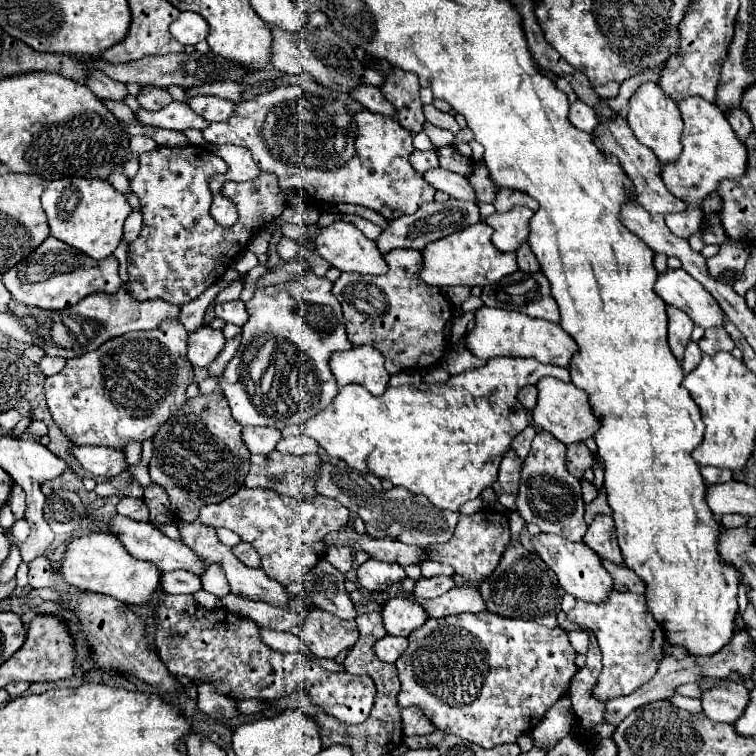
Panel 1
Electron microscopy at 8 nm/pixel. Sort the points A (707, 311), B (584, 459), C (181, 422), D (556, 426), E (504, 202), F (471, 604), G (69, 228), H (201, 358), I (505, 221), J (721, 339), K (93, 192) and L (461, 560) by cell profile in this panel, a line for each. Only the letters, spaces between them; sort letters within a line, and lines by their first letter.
A
B
C
D
E
F
G K
H
I
J
L

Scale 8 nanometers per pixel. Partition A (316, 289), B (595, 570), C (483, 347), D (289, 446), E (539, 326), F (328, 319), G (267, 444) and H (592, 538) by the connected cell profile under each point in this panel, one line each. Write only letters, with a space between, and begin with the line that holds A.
A F
B
C E
D
G
H

